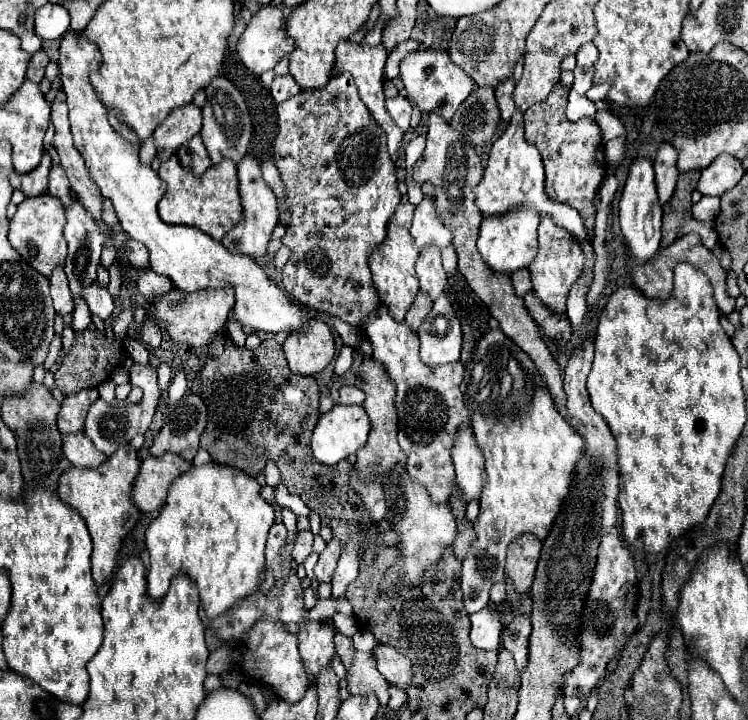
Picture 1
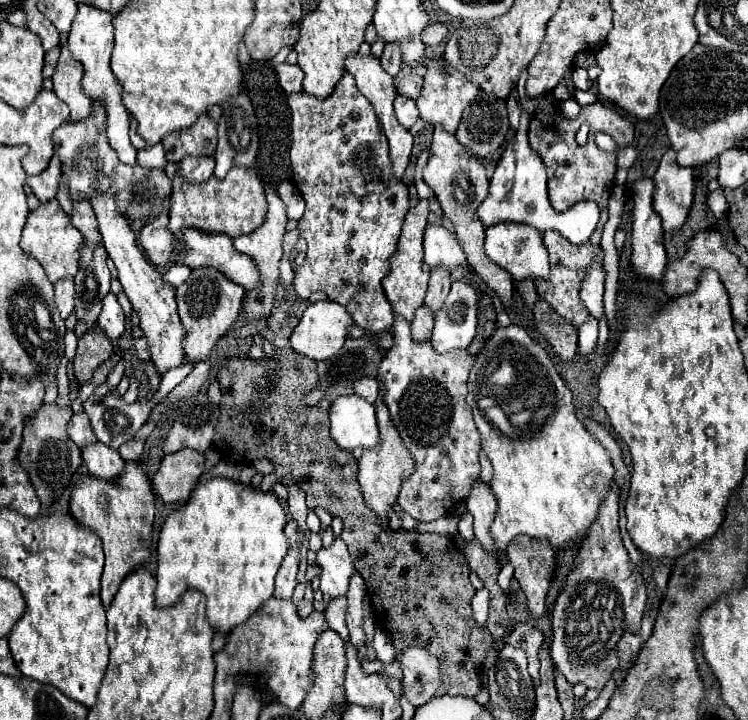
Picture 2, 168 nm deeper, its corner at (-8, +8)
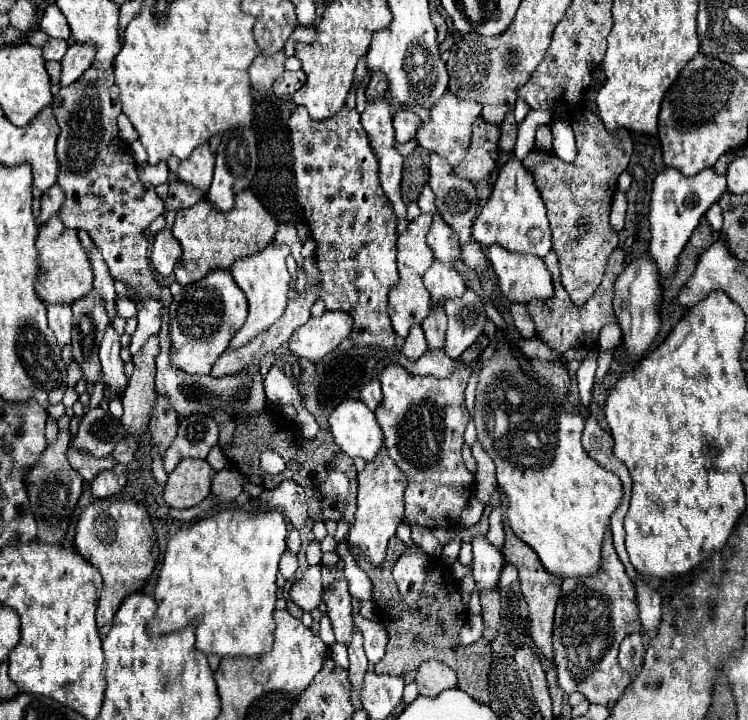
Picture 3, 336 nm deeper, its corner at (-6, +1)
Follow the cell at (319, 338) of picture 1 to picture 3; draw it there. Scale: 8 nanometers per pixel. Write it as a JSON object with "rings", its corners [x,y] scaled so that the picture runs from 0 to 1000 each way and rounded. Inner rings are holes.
{"rings":[[[434,432],[429,440],[416,440],[408,451],[402,451],[392,463],[386,485],[400,499],[426,504],[459,471],[467,468],[469,457],[472,457],[472,440],[467,435]]]}

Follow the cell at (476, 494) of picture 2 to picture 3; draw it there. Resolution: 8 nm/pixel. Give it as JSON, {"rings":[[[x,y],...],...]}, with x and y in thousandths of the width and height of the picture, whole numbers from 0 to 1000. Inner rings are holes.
{"rings":[[[640,743],[632,749],[632,785],[630,785],[630,799],[635,804],[635,818],[638,824],[659,821],[664,815],[670,790],[675,785],[672,771],[664,760],[659,760],[648,743]]]}

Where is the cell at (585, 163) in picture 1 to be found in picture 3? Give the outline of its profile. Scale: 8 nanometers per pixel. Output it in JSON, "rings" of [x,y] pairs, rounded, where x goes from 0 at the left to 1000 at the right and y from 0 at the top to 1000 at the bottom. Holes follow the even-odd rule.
{"rings":[[[790,154],[769,163],[766,182],[771,190],[771,221],[766,226],[753,226],[739,213],[713,207],[699,224],[699,232],[713,243],[718,265],[729,279],[739,349],[750,365],[753,399],[766,421],[779,424],[801,399],[811,360],[828,340],[828,326],[814,313],[814,290],[825,265],[825,246],[841,229],[846,196],[838,179],[814,185],[806,168]]]}

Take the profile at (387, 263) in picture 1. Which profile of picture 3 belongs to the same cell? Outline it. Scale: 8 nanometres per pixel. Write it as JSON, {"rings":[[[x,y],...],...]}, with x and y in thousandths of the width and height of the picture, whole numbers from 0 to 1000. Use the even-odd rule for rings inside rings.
{"rings":[[[566,296],[557,304],[552,304],[544,313],[541,324],[533,326],[533,332],[531,332],[531,368],[533,368],[536,388],[520,407],[520,440],[523,440],[525,457],[533,468],[544,468],[549,451],[563,449],[574,438],[574,429],[576,429],[576,413],[566,396],[566,379],[579,365],[579,351],[568,338],[568,326],[571,326],[574,315],[576,315],[576,299]]]}

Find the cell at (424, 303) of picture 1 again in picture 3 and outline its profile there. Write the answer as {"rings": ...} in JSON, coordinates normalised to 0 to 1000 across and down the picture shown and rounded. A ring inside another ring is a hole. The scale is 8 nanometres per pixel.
{"rings":[[[552,451],[552,457],[547,460],[547,468],[541,471],[541,476],[536,482],[536,490],[547,501],[557,501],[568,488],[571,488],[571,474],[566,468],[566,457],[563,457],[563,451]]]}

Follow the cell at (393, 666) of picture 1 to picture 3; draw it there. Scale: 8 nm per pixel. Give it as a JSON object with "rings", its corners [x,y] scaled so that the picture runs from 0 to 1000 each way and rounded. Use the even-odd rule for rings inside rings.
{"rings":[[[568,918],[555,940],[560,951],[560,965],[584,968],[592,957],[611,951],[611,938],[595,921],[587,918]]]}

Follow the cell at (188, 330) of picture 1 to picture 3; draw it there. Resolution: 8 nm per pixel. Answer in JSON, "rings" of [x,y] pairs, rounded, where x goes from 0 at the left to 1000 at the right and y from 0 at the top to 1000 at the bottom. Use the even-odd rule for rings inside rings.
{"rings":[[[287,374],[269,390],[247,396],[239,410],[231,410],[226,424],[229,507],[253,521],[277,521],[293,493],[303,485],[311,463],[328,449],[328,440],[328,407],[317,399],[306,376]]]}

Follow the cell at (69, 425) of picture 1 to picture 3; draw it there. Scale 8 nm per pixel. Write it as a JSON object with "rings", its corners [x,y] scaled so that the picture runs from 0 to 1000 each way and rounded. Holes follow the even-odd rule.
{"rings":[[[92,621],[92,643],[111,663],[114,674],[122,674],[124,663],[130,663],[135,654],[154,649],[154,638],[148,638],[148,635],[143,635],[143,638],[127,638],[127,635],[116,632],[116,629],[100,626],[98,621]]]}

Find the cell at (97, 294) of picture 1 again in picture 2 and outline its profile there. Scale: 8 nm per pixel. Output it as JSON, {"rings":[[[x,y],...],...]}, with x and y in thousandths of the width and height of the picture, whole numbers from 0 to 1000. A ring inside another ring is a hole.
{"rings":[[[143,408],[138,414],[138,431],[132,436],[132,444],[130,450],[140,458],[140,464],[148,469],[148,472],[156,472],[164,458],[167,458],[167,439],[164,439],[164,428],[162,422],[156,419],[156,411],[154,408]]]}

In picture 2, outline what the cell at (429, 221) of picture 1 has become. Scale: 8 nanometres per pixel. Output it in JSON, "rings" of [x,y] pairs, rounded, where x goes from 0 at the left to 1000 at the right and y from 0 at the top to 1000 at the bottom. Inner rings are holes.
{"rings":[[[598,308],[590,314],[571,311],[568,319],[568,364],[579,369],[592,372],[608,372],[608,369],[624,369],[622,350],[611,333],[611,325],[603,319]]]}

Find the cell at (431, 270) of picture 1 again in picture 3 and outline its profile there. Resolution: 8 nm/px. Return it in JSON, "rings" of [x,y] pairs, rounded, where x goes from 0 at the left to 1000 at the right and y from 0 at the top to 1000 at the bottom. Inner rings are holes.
{"rings":[[[576,426],[576,438],[568,440],[568,446],[563,449],[566,460],[568,460],[568,471],[571,471],[571,485],[574,488],[584,488],[592,485],[592,471],[595,471],[595,457],[598,457],[598,440],[595,432],[590,426]]]}

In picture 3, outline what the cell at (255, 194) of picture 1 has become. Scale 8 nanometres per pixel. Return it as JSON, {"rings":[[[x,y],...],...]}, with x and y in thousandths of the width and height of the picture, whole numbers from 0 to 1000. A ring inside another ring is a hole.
{"rings":[[[362,338],[349,351],[336,354],[336,357],[325,357],[322,363],[314,363],[314,368],[309,374],[309,382],[311,382],[314,393],[330,410],[333,440],[330,440],[328,451],[314,463],[311,474],[306,476],[306,488],[325,482],[336,471],[341,471],[344,465],[349,465],[352,460],[357,460],[381,435],[384,407],[386,407],[386,390],[389,390],[389,382],[386,382],[384,368],[381,368],[381,357],[384,354],[386,354],[386,343],[384,340],[365,340]]]}

